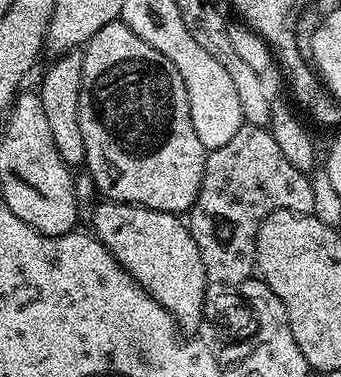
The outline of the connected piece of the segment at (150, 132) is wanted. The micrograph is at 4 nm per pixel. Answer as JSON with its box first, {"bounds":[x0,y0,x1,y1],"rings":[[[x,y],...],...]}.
{"bounds":[80,20,208,215],"rings":[[[121,20],[104,24],[104,28],[85,43],[80,84],[80,132],[84,136],[85,171],[92,176],[95,191],[103,199],[177,215],[194,205],[208,152],[204,144],[200,144],[196,128],[192,128],[184,80],[180,80],[180,72],[176,72],[168,56],[160,56],[152,44],[144,44],[144,40]]]}

